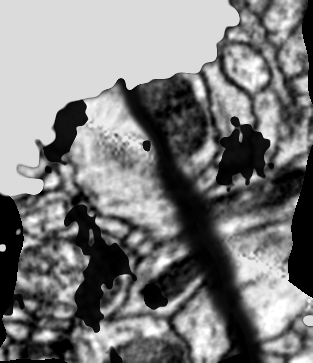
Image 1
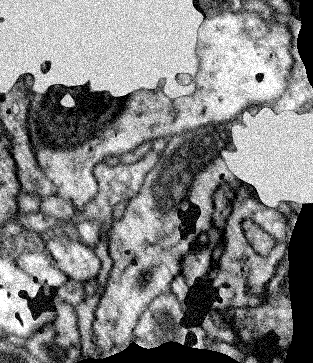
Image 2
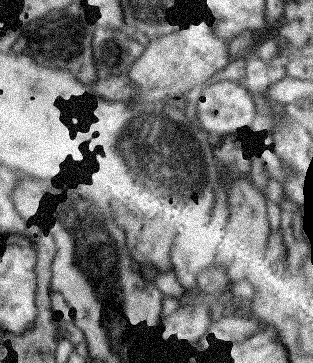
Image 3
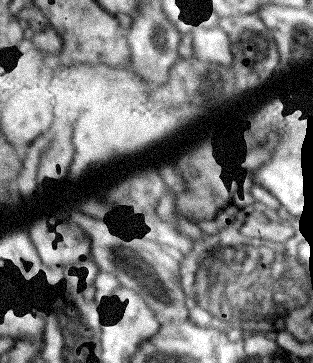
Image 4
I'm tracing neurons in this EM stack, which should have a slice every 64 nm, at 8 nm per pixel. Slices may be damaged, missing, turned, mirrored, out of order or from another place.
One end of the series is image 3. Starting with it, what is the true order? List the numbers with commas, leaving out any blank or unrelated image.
3, 2, 1, 4

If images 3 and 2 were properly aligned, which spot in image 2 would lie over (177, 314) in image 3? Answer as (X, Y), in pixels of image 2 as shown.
(88, 251)

